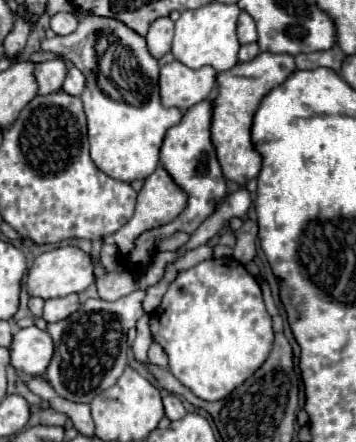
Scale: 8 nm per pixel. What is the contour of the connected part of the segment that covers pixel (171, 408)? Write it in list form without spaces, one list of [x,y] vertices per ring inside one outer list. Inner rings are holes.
[[[175,395],[163,397],[163,405],[165,405],[165,415],[167,415],[171,421],[177,421],[177,419],[185,417],[185,413],[187,413],[185,407],[183,407],[183,403],[181,403],[181,399],[175,397]]]

